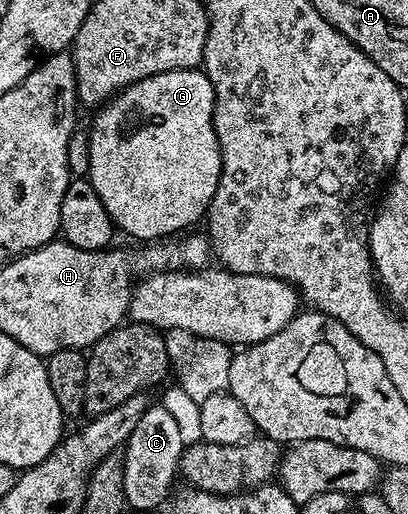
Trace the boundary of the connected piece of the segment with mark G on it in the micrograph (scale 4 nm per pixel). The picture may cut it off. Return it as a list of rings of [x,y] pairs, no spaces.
[[[182,68],[181,70],[169,70],[165,74],[153,74],[144,80],[129,85],[122,92],[116,92],[110,100],[106,101],[94,113],[95,121],[91,124],[91,137],[87,140],[87,172],[86,179],[90,180],[93,190],[97,190],[97,198],[101,198],[101,204],[105,210],[109,210],[109,218],[115,223],[116,229],[127,236],[132,236],[139,242],[159,242],[164,238],[174,237],[176,234],[186,233],[195,223],[202,221],[207,215],[207,208],[211,205],[213,194],[219,185],[219,175],[223,163],[221,162],[221,150],[213,114],[215,113],[215,95],[213,86],[209,82],[206,72],[193,68]]]

